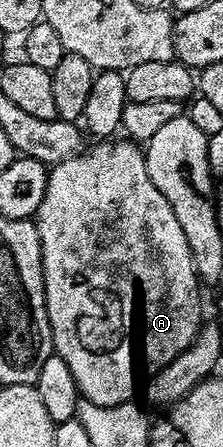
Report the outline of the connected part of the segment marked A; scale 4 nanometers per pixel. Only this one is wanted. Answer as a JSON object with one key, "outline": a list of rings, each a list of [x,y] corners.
{"outline":[[[100,141],[97,147],[84,149],[78,155],[70,156],[61,163],[51,164],[46,181],[46,193],[42,197],[42,205],[37,209],[34,222],[38,229],[38,237],[42,245],[42,273],[44,274],[44,300],[46,313],[52,330],[52,345],[55,354],[70,365],[70,373],[74,373],[76,388],[87,402],[99,407],[113,407],[119,403],[127,403],[133,398],[136,386],[140,383],[140,375],[151,377],[160,371],[174,357],[196,340],[202,326],[200,319],[200,287],[201,280],[196,273],[196,266],[190,253],[190,241],[186,241],[186,233],[182,233],[182,225],[178,225],[178,217],[174,217],[174,209],[170,201],[154,185],[148,172],[148,160],[145,152],[140,151],[135,142],[112,143],[116,141]]]}

